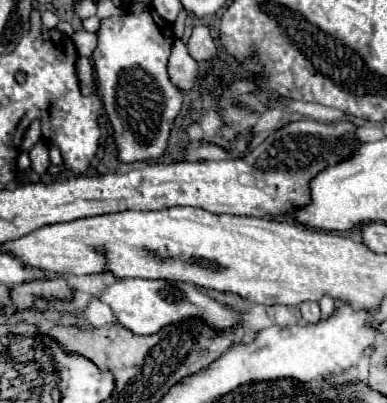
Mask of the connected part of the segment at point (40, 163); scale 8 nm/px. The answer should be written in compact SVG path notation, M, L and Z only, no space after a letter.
M37 143L31 151L29 151L29 159L31 159L31 169L39 175L43 175L49 167L49 153L47 153L47 145L45 143Z

